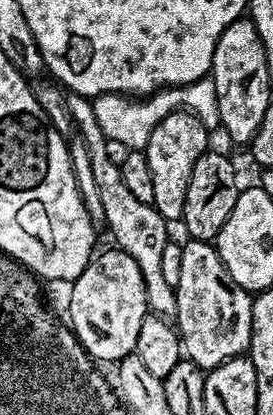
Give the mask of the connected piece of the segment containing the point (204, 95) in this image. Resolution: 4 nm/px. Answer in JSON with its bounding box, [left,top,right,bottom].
[94,78,217,149]

